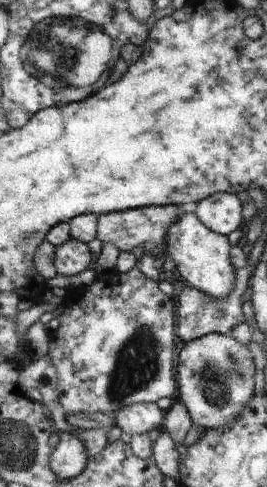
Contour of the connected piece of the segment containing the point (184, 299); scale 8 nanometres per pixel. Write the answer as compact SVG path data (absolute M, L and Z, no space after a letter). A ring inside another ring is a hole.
M246 267L234 269L234 287L222 299L208 297L206 293L198 291L194 287L184 287L176 297L176 315L178 319L176 331L174 331L176 337L186 342L211 333L228 336L232 328L244 323L245 319L242 316L240 307L244 295L248 292L250 274L249 269Z

